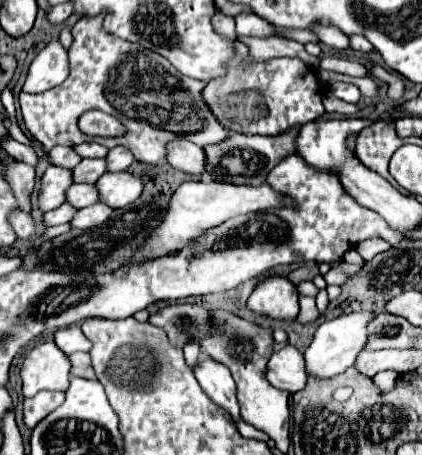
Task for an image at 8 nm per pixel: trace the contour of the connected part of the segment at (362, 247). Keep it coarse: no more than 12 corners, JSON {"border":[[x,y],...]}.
{"border":[[381,238],[357,244],[359,256],[369,262],[379,252],[391,248]]}

